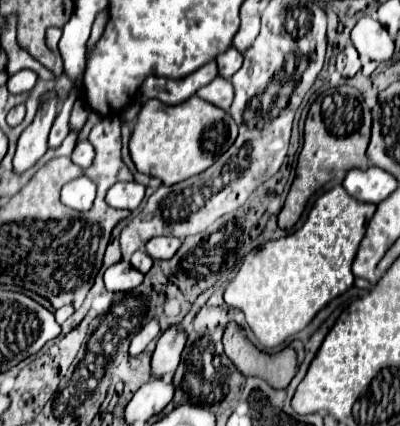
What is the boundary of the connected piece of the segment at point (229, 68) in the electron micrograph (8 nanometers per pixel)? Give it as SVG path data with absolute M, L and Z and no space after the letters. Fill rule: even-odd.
M227 49L221 57L217 57L217 65L219 65L219 77L223 79L231 79L243 63L243 55L237 53L237 49Z

